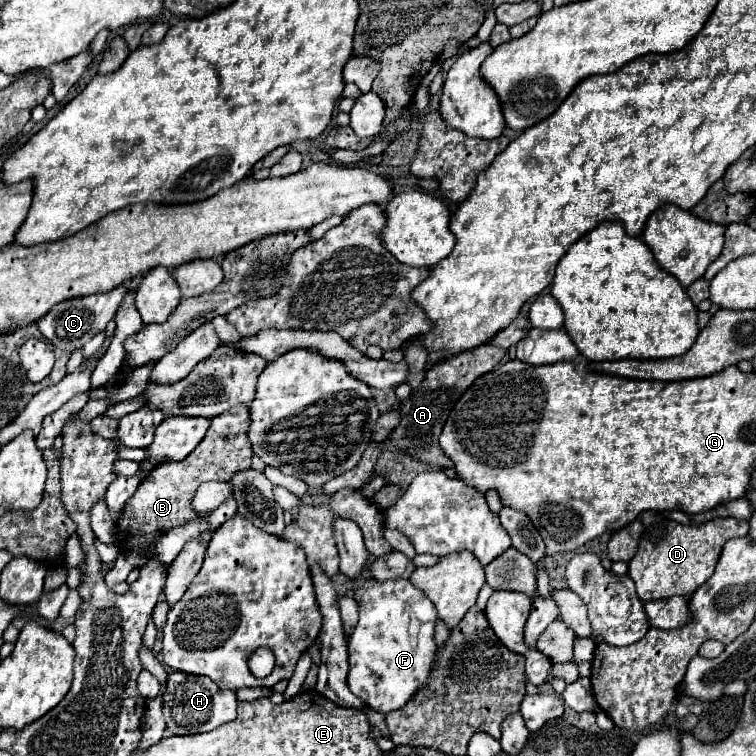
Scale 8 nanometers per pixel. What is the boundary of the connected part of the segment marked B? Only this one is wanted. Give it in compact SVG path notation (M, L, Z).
M234 406L234 410L228 410L226 414L220 414L218 418L212 420L204 440L200 442L198 448L194 448L192 454L188 454L182 462L162 462L158 464L156 468L150 470L150 474L140 482L136 494L130 498L130 502L126 504L118 524L116 524L116 530L118 530L118 542L122 546L122 550L132 550L132 548L150 548L154 544L154 540L168 532L170 528L176 528L192 518L202 518L198 512L194 512L190 508L190 502L198 490L198 486L202 482L208 482L208 480L218 480L218 482L230 482L232 476L238 472L238 470L246 470L250 468L250 458L252 458L252 446L250 446L250 440L248 440L248 430L250 426L250 414L248 414L248 408L246 406Z

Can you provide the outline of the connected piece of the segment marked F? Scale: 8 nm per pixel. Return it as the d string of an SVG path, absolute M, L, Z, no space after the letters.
M372 578L356 582L356 602L360 620L348 638L348 686L376 712L400 710L430 678L436 654L434 626L438 620L434 604L408 580L378 582Z

